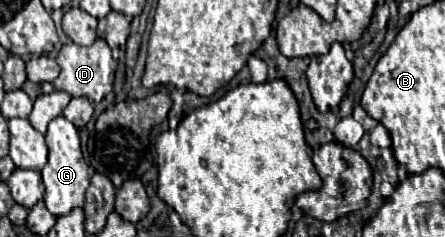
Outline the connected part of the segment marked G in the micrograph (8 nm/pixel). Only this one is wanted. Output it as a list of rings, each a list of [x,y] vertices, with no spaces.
[[[57,116],[49,122],[45,142],[49,146],[49,162],[41,170],[43,184],[45,184],[45,204],[47,210],[55,216],[69,214],[73,208],[83,206],[85,193],[89,188],[89,166],[83,160],[78,128],[75,128],[65,116]]]

